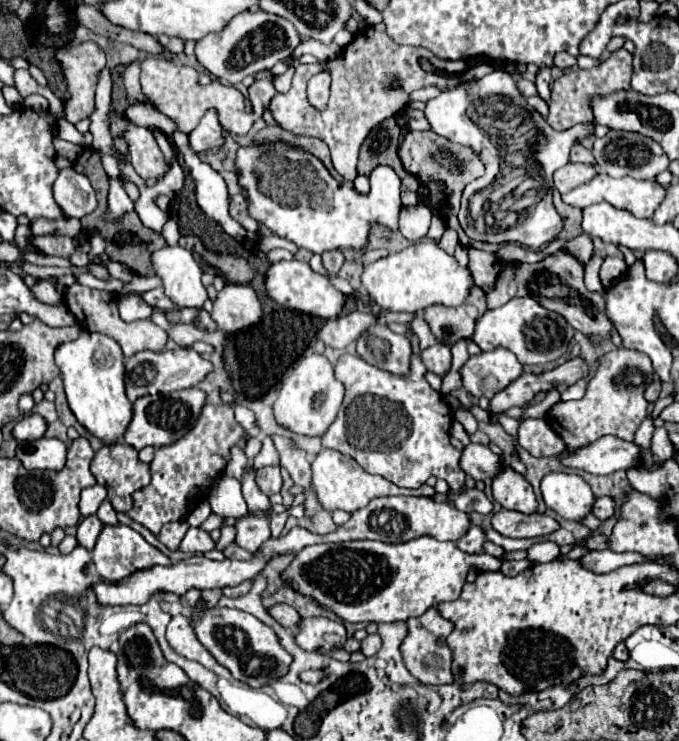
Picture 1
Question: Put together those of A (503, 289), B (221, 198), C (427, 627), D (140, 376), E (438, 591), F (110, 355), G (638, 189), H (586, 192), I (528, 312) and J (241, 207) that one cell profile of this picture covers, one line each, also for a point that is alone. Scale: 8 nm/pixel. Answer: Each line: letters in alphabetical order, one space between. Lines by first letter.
A
B
C
D
E
F
G H
I
J

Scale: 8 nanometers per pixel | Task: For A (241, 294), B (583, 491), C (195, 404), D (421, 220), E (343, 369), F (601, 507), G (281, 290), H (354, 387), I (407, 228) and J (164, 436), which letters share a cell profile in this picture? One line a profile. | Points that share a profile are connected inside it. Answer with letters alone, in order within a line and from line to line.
A
B
C J
D I
E H
F
G

